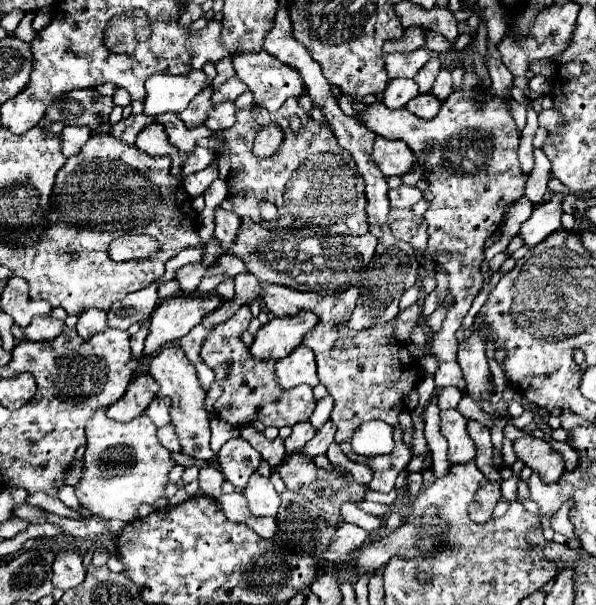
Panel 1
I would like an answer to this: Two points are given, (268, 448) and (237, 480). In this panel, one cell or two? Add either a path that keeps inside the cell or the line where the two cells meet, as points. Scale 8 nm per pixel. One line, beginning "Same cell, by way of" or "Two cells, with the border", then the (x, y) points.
Two cells, with the border (241, 436), (252, 444), (252, 447), (262, 455), (263, 460)

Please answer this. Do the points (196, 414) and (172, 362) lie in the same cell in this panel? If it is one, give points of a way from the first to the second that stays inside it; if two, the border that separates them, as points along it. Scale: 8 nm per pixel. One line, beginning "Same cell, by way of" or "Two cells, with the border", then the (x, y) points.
Same cell, by way of (187, 388)

